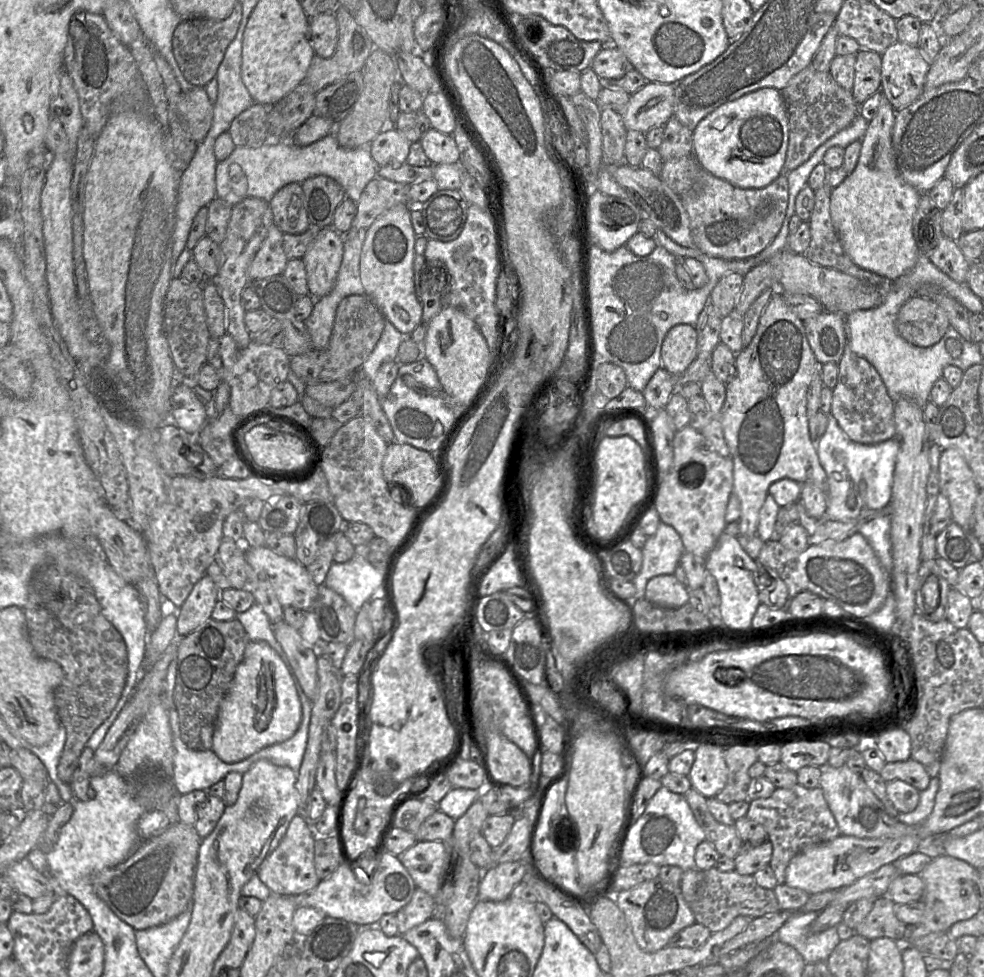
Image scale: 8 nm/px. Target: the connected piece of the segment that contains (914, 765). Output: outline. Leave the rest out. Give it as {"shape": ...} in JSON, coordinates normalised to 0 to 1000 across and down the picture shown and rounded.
{"shape":[[[927,776],[920,779],[900,780],[894,793],[900,800],[917,798],[934,810],[940,809],[946,798],[938,783]]]}

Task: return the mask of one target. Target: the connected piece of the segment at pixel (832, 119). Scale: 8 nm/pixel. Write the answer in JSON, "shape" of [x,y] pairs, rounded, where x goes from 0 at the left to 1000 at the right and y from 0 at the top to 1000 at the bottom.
{"shape":[[[825,66],[807,77],[794,95],[802,127],[797,176],[815,169],[832,149],[862,130],[874,118],[874,107],[869,103],[866,93],[852,86],[842,73],[831,73]]]}

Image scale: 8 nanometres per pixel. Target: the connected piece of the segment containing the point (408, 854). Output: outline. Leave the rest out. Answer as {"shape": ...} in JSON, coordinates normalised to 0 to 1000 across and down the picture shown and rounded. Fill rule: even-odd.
{"shape":[[[424,861],[409,875],[402,875],[419,898],[424,909],[443,918],[452,894],[453,863]]]}

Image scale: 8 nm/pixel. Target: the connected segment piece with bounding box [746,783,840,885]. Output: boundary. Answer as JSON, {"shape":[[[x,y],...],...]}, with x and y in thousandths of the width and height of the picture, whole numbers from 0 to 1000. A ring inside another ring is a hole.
{"shape":[[[808,802],[802,807],[789,807],[780,817],[762,820],[758,836],[776,845],[786,871],[782,885],[791,906],[798,904],[799,888],[804,879],[824,865],[846,860],[854,855],[850,839],[833,806],[819,807]]]}

